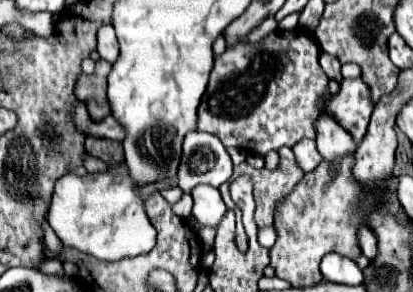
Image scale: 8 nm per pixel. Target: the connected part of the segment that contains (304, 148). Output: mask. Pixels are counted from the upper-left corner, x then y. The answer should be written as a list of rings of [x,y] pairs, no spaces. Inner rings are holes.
[[[301,139],[301,141],[293,147],[293,153],[295,153],[297,165],[301,167],[303,173],[313,171],[313,169],[321,163],[321,155],[317,153],[315,141],[311,141],[311,139]]]

